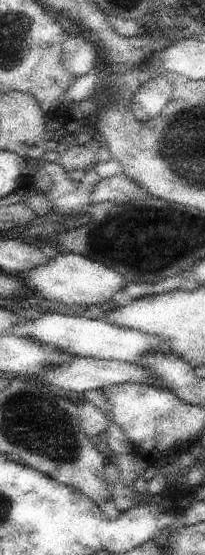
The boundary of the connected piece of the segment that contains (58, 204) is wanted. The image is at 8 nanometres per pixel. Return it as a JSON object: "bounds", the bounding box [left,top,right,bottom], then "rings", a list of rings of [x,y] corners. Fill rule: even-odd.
{"bounds":[45,161,100,213],"rings":[[[59,161],[45,164],[45,170],[50,175],[53,188],[46,193],[50,205],[62,212],[86,213],[90,211],[93,203],[93,193],[100,174],[96,170],[98,161],[94,167],[89,168],[81,181],[71,180],[67,177],[67,171]]]}

